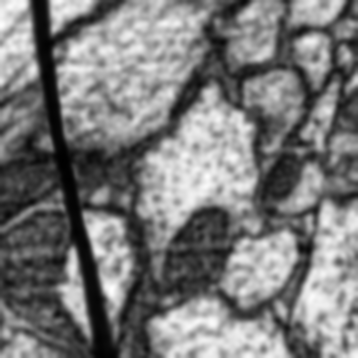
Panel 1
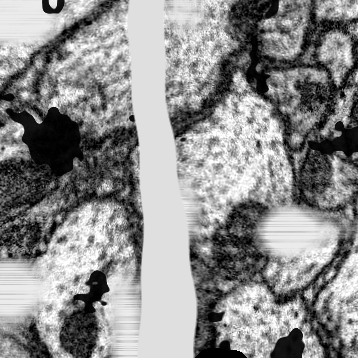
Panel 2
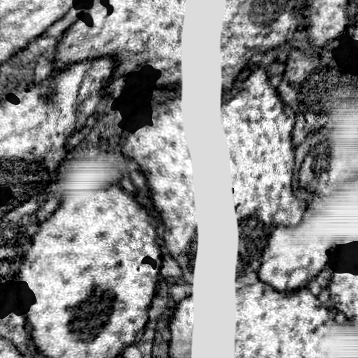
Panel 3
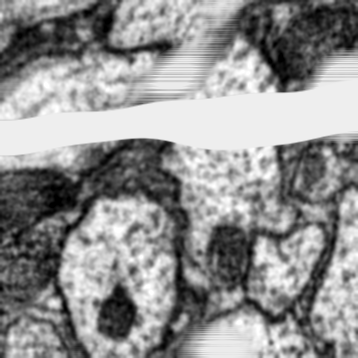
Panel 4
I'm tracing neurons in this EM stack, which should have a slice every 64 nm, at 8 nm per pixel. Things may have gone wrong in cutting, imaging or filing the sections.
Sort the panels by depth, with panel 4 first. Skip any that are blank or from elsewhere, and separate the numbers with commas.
4, 3, 2, 1

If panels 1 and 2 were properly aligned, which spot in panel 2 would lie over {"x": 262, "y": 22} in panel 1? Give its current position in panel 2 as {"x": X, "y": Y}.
{"x": 278, "y": 23}

